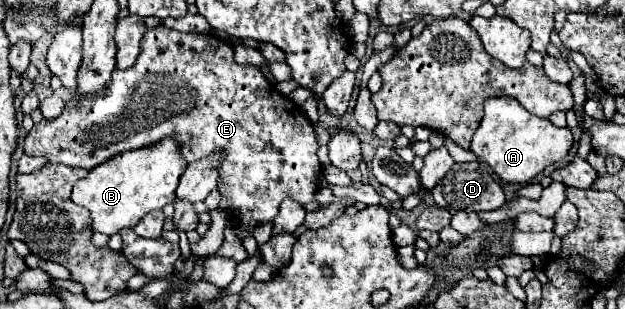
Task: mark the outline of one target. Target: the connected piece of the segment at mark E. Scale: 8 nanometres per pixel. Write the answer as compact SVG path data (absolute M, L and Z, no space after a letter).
M159 24L155 28L147 28L143 40L141 40L141 54L137 58L137 62L133 64L133 68L129 70L115 70L113 72L113 78L109 80L109 84L105 84L105 88L101 88L99 92L95 92L93 96L87 96L85 100L81 100L77 104L77 100L71 100L65 104L65 110L61 112L61 116L57 116L55 120L41 120L37 126L33 126L33 130L25 136L23 140L23 150L27 156L41 156L45 158L47 162L51 164L67 164L67 166L79 166L79 168L95 168L103 162L107 162L111 156L115 154L121 154L121 152L127 152L127 150L137 150L137 148L145 148L145 146L151 146L151 144L159 144L161 140L165 138L173 138L179 146L179 154L183 160L187 162L195 162L195 160L201 160L201 158L209 158L213 154L219 154L221 156L221 164L219 164L219 192L221 192L221 198L225 198L229 202L229 218L233 220L233 224L237 226L237 236L243 240L247 234L253 234L261 224L267 224L267 222L273 222L273 218L277 216L277 208L279 204L285 200L285 198L293 198L295 202L299 204L307 204L307 202L313 202L315 200L315 194L321 186L321 176L323 176L323 166L317 158L317 148L319 148L319 142L317 142L317 134L315 134L315 128L313 124L307 120L307 116L303 114L303 110L293 104L287 96L279 94L275 90L275 86L271 86L263 72L257 68L257 66L249 66L249 64L237 64L235 58L233 58L233 46L215 36L215 34L197 34L197 32L177 32L177 30L171 30L167 28L165 24Z

